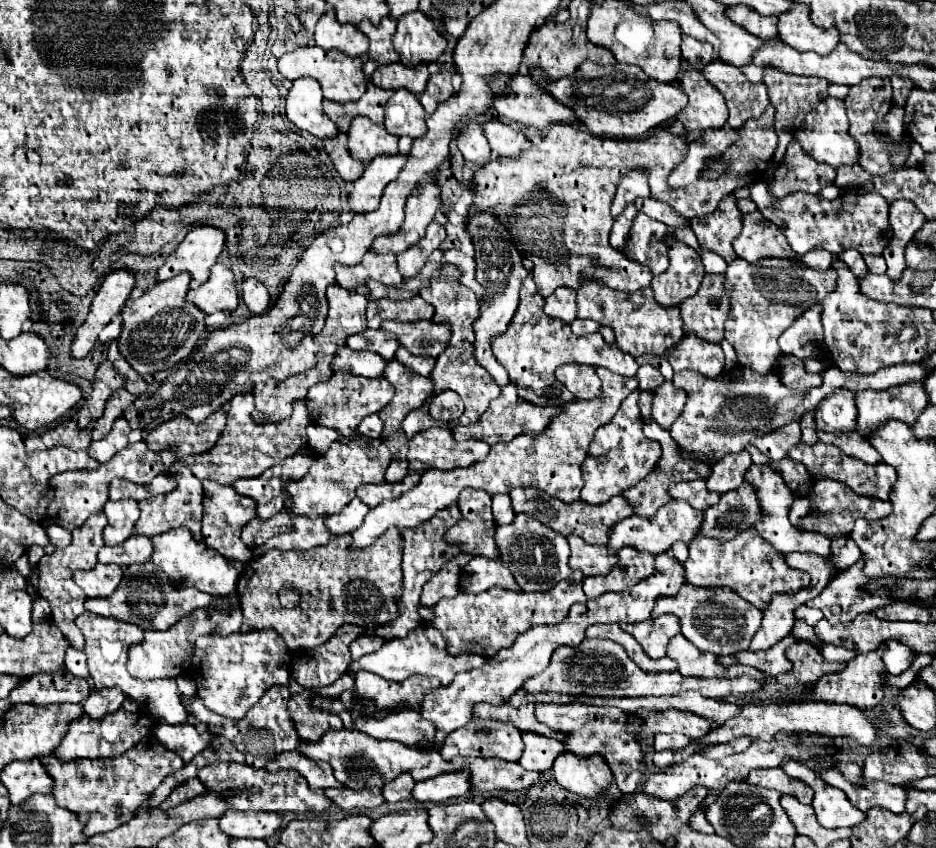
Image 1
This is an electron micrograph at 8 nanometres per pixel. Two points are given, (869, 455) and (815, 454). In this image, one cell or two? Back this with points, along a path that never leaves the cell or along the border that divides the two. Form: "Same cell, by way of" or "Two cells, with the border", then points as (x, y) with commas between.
Two cells, with the border (818, 440), (835, 445), (835, 447), (842, 449), (849, 457), (860, 459), (862, 462), (871, 465), (883, 462)

